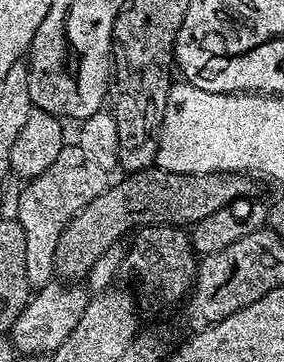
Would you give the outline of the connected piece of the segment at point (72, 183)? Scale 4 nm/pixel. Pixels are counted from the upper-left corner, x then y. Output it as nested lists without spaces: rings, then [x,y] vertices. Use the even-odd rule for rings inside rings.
[[[76,145],[63,146],[45,173],[22,184],[17,218],[21,229],[25,229],[25,273],[32,288],[38,289],[52,282],[55,270],[53,257],[65,225],[69,225],[69,221],[85,209],[83,201],[93,201],[93,197],[100,195],[108,185],[108,171],[89,160],[84,150]]]

